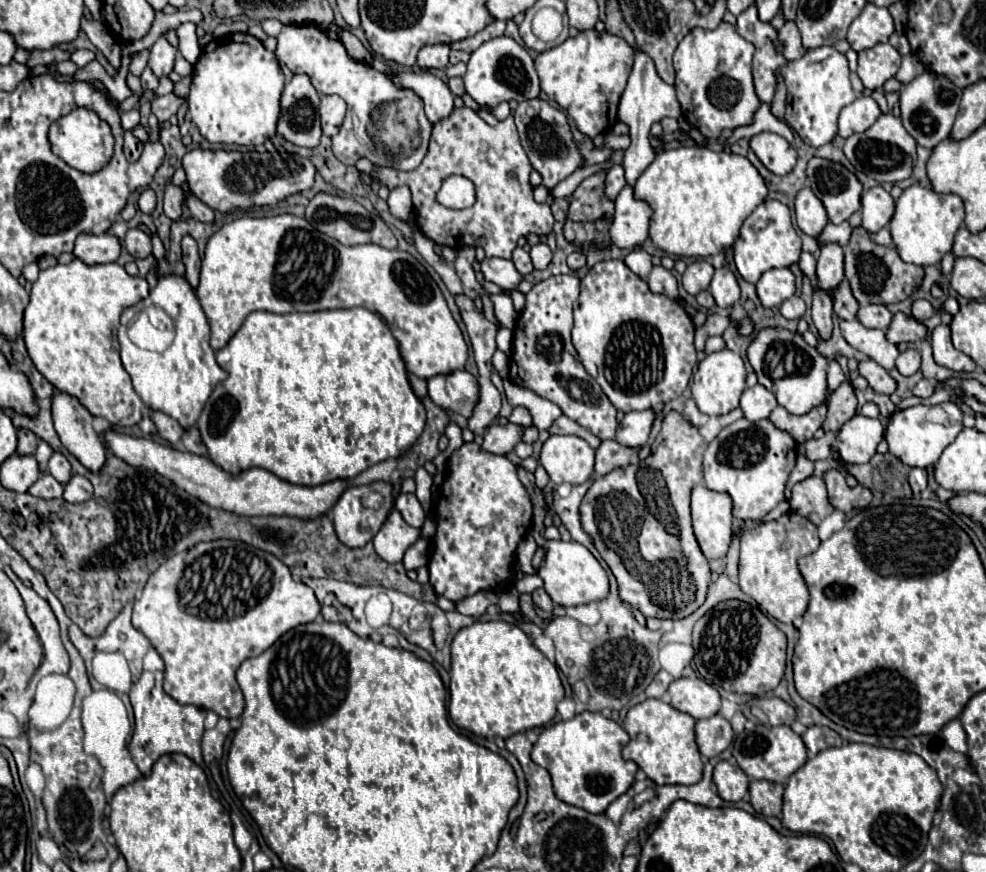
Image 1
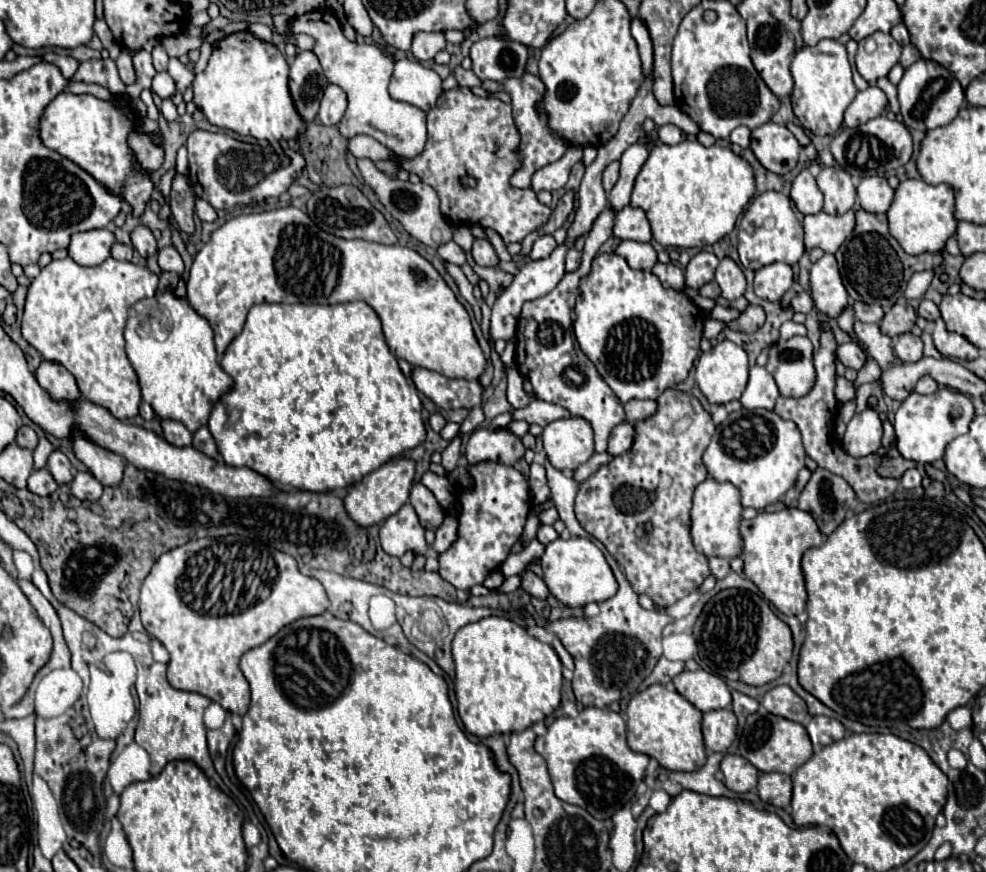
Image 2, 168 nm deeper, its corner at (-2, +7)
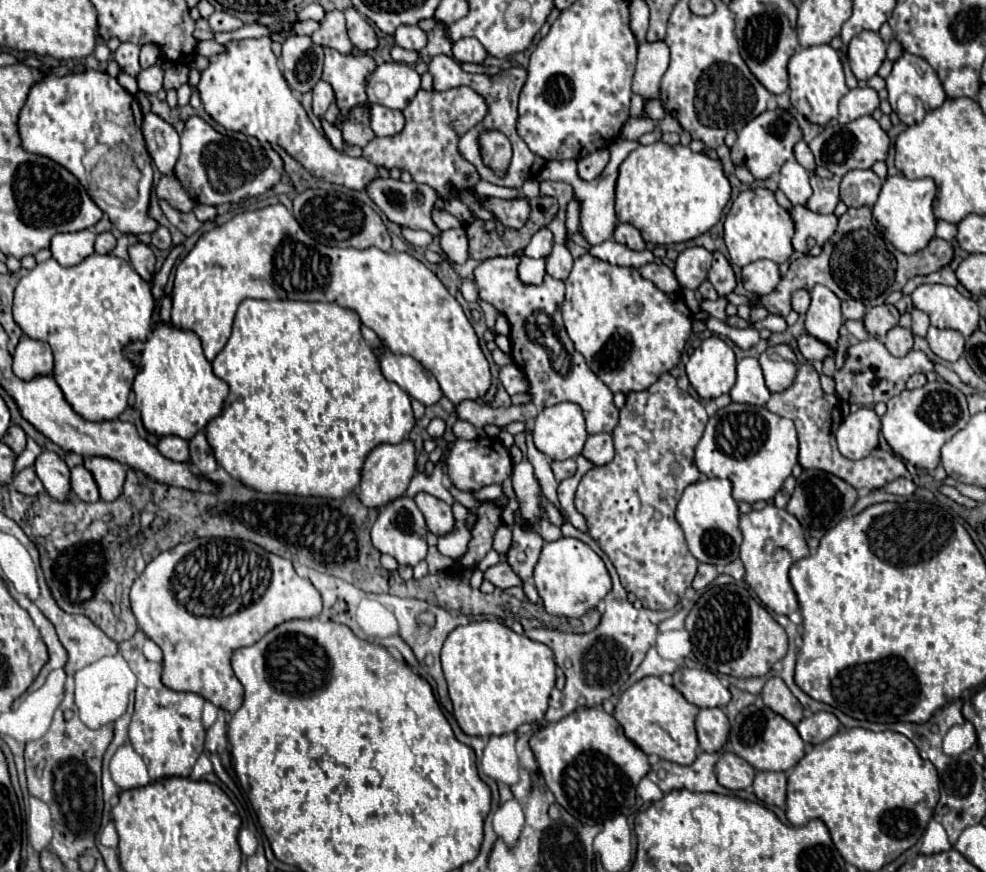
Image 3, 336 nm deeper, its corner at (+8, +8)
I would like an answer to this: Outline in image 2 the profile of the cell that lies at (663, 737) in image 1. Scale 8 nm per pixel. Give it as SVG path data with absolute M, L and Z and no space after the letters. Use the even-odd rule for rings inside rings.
M654 684L638 692L626 708L628 746L634 752L656 758L658 764L672 772L694 772L706 762L706 750L700 730L702 712L696 710L684 696L666 686Z

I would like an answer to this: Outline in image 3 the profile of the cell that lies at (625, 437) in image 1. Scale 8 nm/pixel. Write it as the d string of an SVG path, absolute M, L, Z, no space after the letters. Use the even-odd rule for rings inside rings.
M598 433L598 435L590 435L582 455L592 461L594 465L606 465L608 461L612 461L614 457L614 445L612 445L612 437L610 433Z

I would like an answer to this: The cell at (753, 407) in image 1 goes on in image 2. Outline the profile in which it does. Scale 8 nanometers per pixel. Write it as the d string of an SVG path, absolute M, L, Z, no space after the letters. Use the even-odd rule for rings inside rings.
M752 366L750 380L740 398L740 404L748 410L754 410L754 408L772 410L776 404L776 398L778 398L778 388L776 388L774 378L766 372L766 368Z

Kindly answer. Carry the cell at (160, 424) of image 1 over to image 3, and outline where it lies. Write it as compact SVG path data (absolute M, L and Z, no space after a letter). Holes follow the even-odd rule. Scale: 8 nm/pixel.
M162 437L158 441L158 451L172 459L172 461L178 461L178 463L188 463L190 461L190 455L188 455L188 441L180 439L180 437Z

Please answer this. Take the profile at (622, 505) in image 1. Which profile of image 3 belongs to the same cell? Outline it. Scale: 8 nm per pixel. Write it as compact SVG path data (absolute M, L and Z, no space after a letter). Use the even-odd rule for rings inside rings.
M664 373L664 377L644 393L626 395L626 405L620 409L620 421L612 431L616 447L614 459L602 467L590 469L576 491L576 509L586 517L590 537L614 563L624 589L634 593L646 609L662 611L676 607L698 569L698 561L686 547L674 511L682 491L700 479L700 471L694 465L694 447L700 441L706 423L708 413L704 411L704 405L682 391L676 385L676 377Z

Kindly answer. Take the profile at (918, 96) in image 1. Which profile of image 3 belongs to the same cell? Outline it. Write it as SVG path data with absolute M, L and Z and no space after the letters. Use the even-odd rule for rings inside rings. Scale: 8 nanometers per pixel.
M904 53L900 59L894 61L894 67L892 67L892 73L886 77L886 89L888 89L888 101L892 105L892 109L898 113L898 99L900 95L910 95L914 99L914 111L910 115L904 115L900 113L900 121L906 123L906 125L914 125L914 123L920 123L924 119L924 115L936 107L940 107L946 99L946 93L942 89L942 83L936 75L936 71L928 65L928 61L924 61L922 57L916 57L912 53Z

